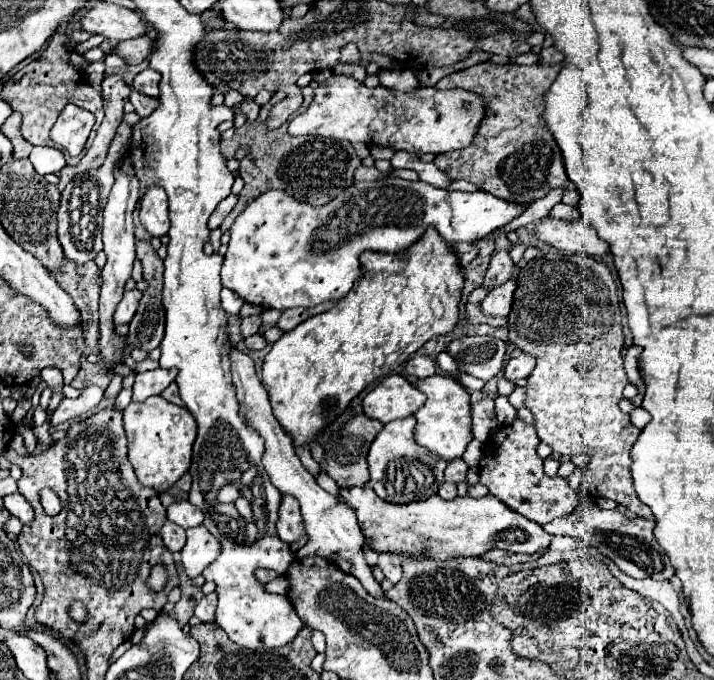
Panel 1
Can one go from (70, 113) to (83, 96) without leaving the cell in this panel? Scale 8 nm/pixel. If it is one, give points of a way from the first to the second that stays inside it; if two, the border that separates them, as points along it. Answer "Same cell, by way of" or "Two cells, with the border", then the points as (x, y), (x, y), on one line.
Two cells, with the border (50, 132), (59, 114), (67, 104), (80, 106), (88, 111), (88, 113), (92, 113), (93, 127), (91, 132)

